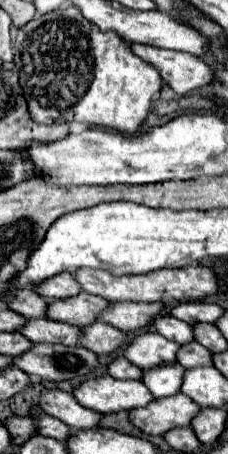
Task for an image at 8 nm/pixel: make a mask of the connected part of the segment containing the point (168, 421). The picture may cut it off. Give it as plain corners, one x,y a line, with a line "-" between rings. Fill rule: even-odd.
185,394
153,400
145,408
129,412
129,420
151,436
163,436
173,428
191,428
193,418
199,414
199,406

